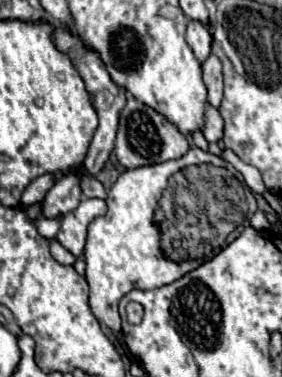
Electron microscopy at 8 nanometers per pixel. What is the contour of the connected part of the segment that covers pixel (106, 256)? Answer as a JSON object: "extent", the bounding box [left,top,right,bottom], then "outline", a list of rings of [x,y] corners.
{"extent":[84,148,234,332],"outline":[[[190,148],[182,158],[178,160],[166,160],[162,164],[152,166],[140,166],[126,170],[118,176],[114,186],[110,188],[106,196],[108,212],[100,218],[96,218],[88,226],[88,240],[84,248],[86,258],[86,280],[90,284],[90,308],[96,314],[96,318],[106,324],[110,330],[120,332],[120,316],[118,316],[118,302],[120,298],[134,288],[150,290],[160,288],[164,284],[174,282],[176,278],[182,278],[186,272],[200,266],[203,260],[186,260],[186,262],[174,262],[166,258],[160,246],[160,226],[154,224],[154,210],[158,206],[158,200],[162,198],[162,192],[168,184],[168,178],[190,164],[210,162],[226,168],[233,174],[234,167],[210,154],[202,152],[200,148]]]}

